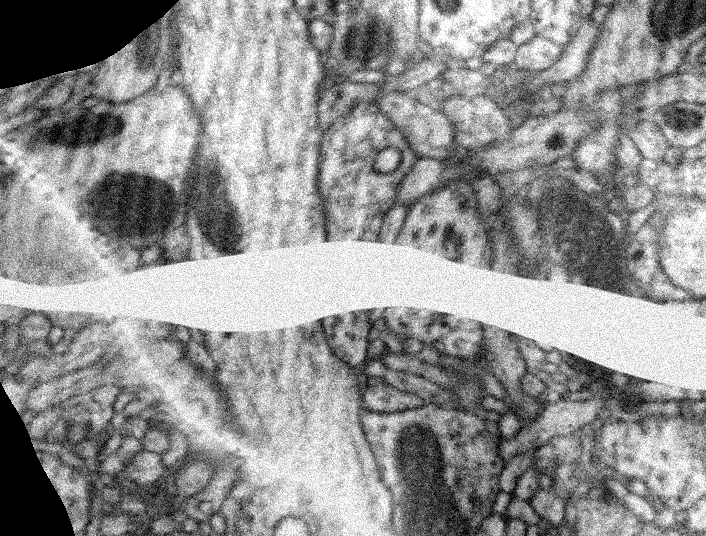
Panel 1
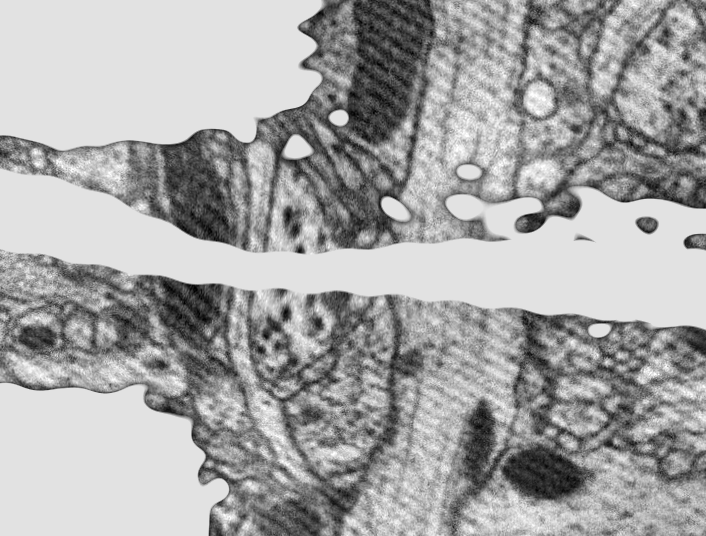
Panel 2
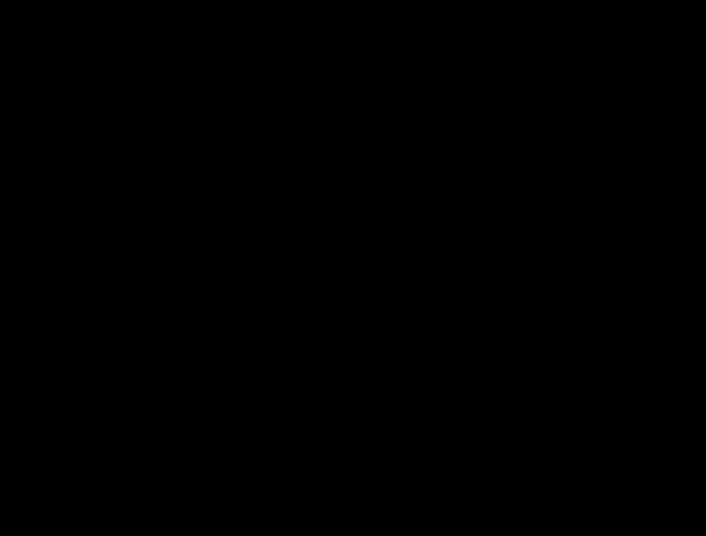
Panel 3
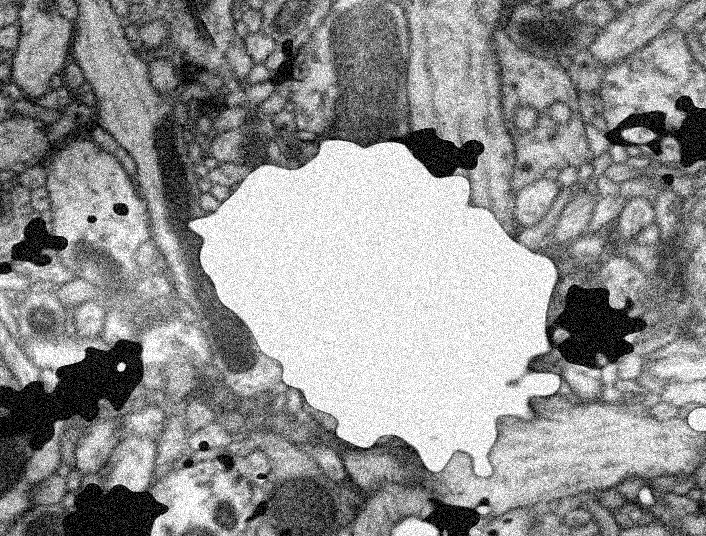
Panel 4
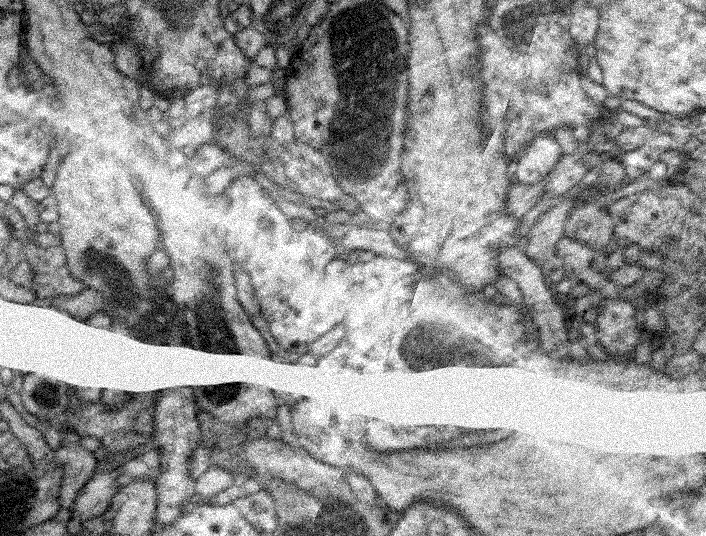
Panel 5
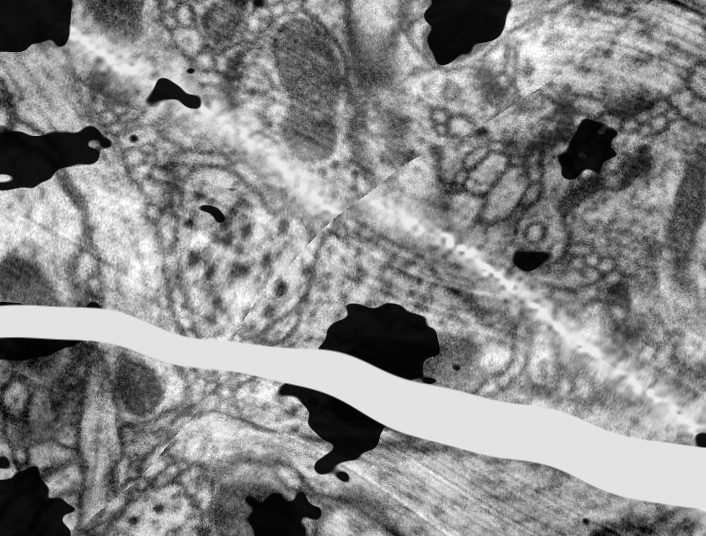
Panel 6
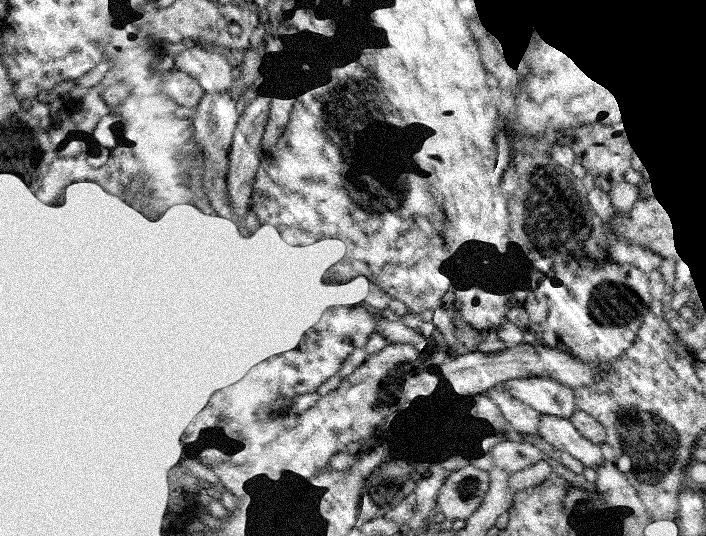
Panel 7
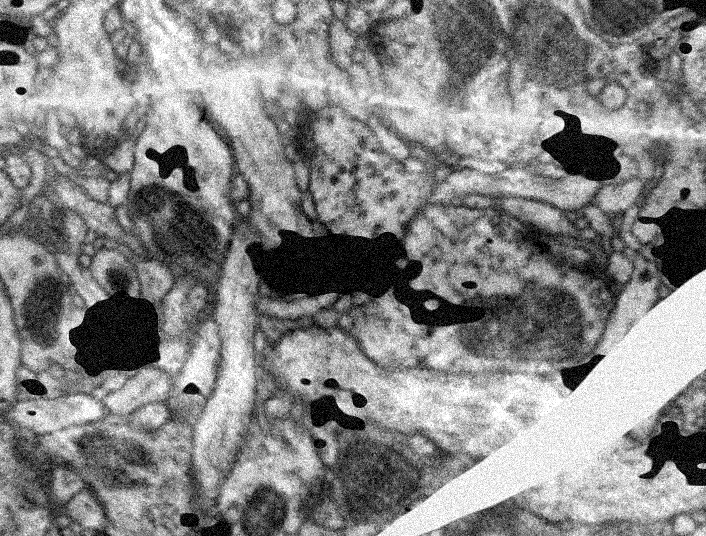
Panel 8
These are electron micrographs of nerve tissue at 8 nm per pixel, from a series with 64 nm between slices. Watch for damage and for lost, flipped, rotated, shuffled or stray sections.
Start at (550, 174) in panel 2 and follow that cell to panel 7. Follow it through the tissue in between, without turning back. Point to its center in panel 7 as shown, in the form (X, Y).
(180, 84)

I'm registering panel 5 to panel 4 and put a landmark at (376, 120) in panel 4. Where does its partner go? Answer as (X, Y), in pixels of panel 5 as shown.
(371, 124)

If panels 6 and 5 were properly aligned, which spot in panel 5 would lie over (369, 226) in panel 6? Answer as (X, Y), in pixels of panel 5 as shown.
(376, 251)

